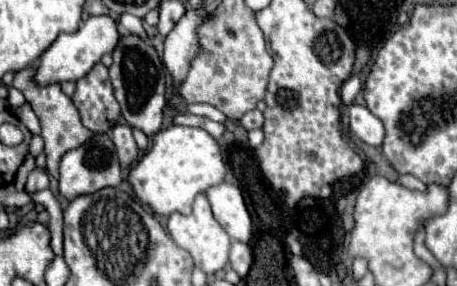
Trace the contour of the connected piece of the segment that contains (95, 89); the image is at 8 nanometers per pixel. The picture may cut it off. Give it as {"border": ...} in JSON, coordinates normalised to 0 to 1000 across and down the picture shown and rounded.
{"border":[[[212,220],[186,269],[168,276],[160,360],[168,367],[177,430],[204,465],[234,465],[260,430],[260,360],[247,332],[234,234]]]}

